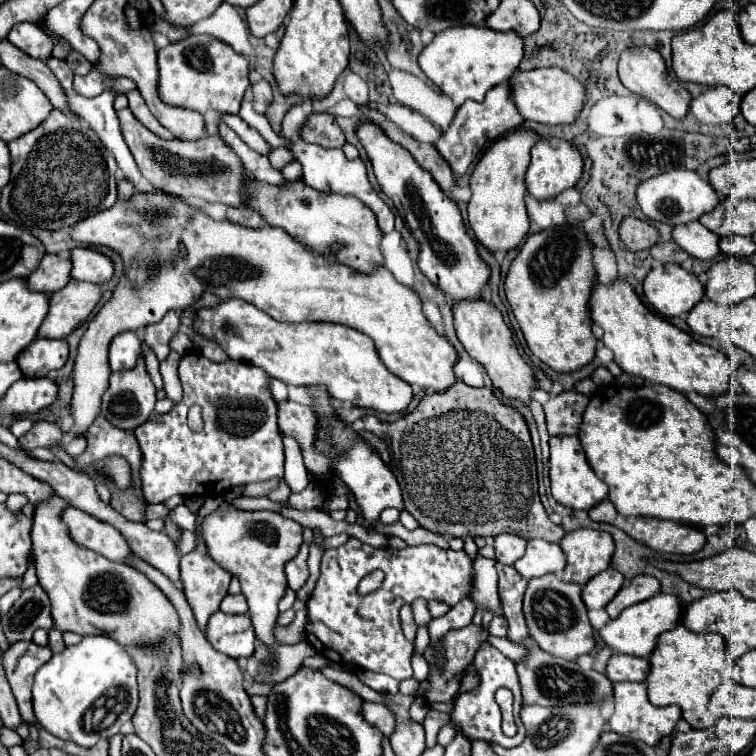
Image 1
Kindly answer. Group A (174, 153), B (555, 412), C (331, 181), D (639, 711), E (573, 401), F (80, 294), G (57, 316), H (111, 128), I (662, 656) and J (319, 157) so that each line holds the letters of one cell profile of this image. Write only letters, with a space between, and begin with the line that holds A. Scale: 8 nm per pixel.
A
B E
C J
D
F G
H
I

